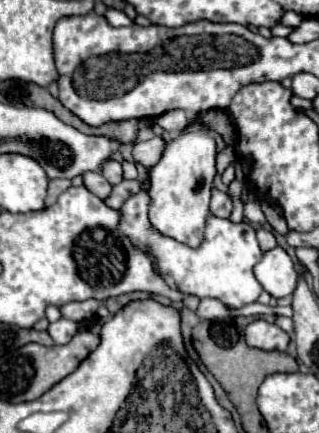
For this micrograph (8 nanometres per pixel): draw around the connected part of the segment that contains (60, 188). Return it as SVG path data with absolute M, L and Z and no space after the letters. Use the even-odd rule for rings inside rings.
M50 180L50 184L48 184L48 196L46 196L44 208L52 206L52 204L56 202L56 198L60 196L60 192L64 192L66 188L70 188L70 180Z

